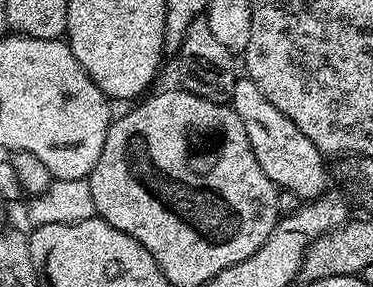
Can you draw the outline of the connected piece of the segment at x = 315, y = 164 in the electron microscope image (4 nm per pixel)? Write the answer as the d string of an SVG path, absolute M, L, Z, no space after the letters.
M238 78L234 81L232 98L229 103L235 114L244 122L244 134L248 134L248 146L252 146L252 154L256 154L256 162L260 162L260 170L268 174L274 187L283 191L296 194L303 202L315 200L328 191L326 184L327 157L314 145L312 138L292 122L264 94L260 94L260 86L249 78Z

